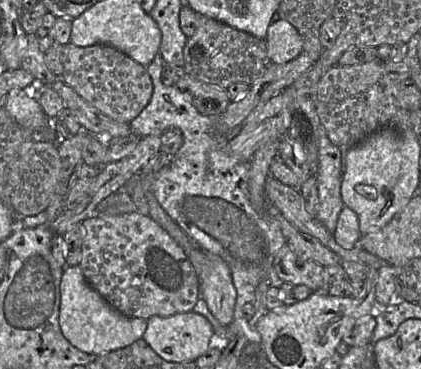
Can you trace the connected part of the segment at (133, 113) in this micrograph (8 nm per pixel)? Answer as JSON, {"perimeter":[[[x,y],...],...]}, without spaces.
{"perimeter":[[[69,42],[62,46],[62,64],[62,80],[87,103],[119,123],[130,124],[152,97],[153,83],[146,67],[110,45],[78,47]]]}

